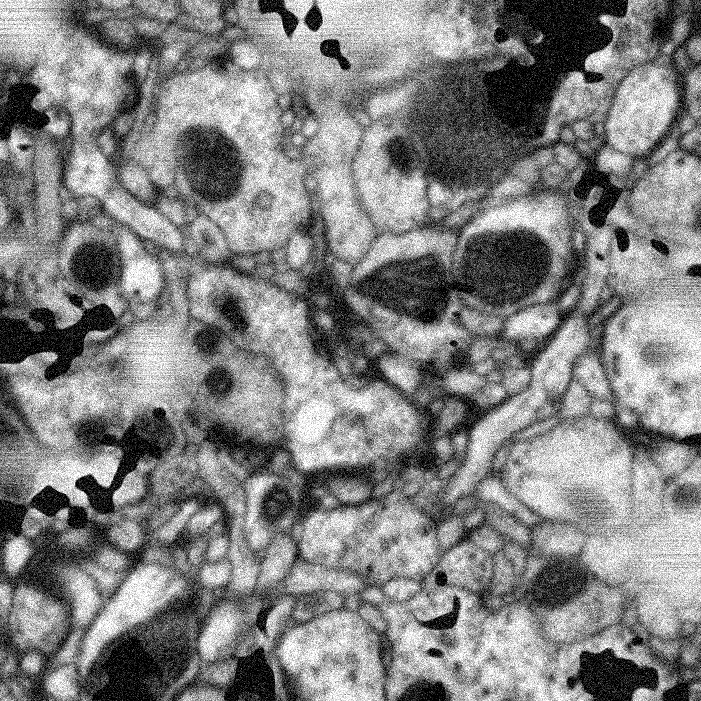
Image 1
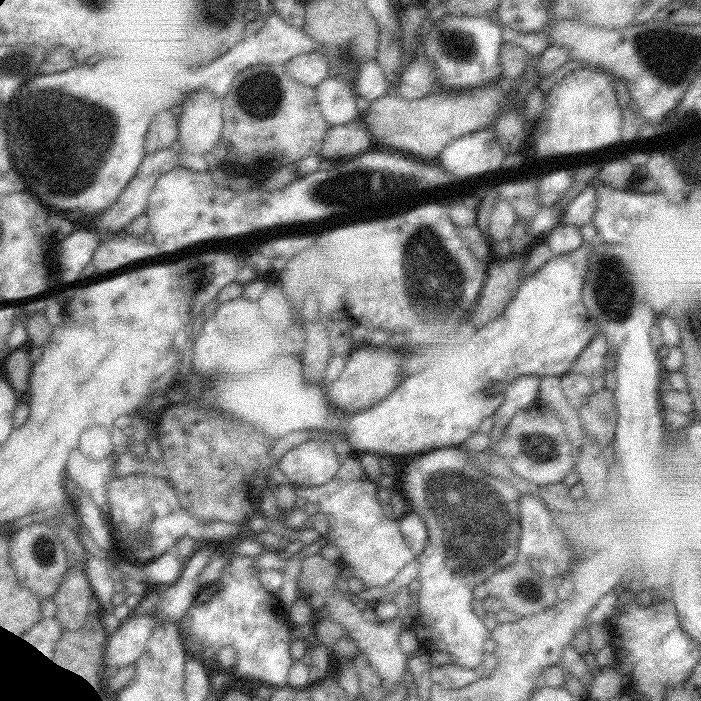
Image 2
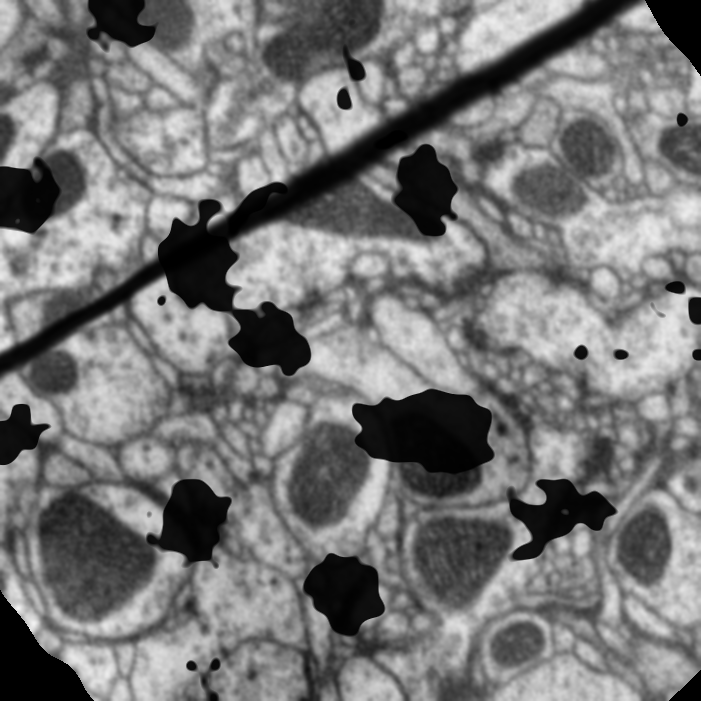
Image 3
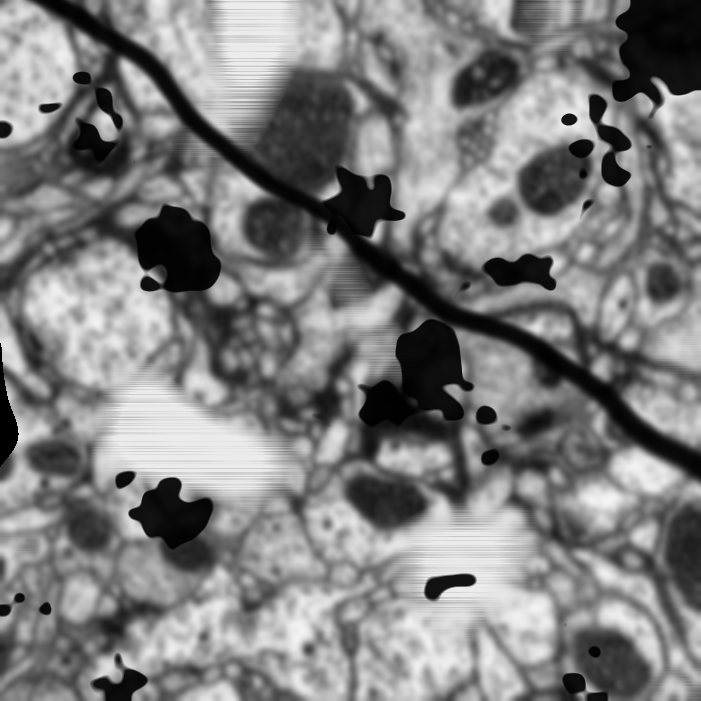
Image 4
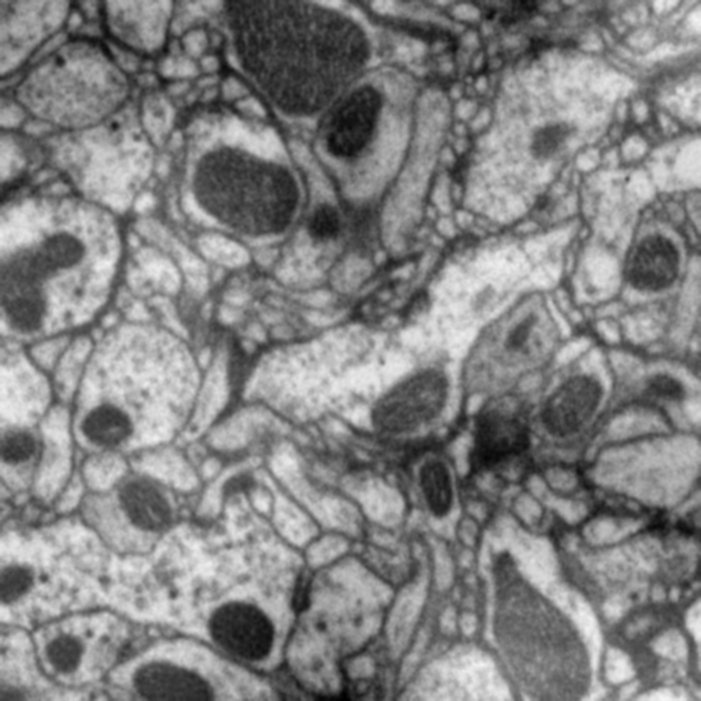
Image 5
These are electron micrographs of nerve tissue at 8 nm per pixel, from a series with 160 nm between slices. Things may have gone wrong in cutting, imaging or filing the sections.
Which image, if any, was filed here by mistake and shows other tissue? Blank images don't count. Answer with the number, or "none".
none

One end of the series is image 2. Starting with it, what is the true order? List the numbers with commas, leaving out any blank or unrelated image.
2, 3, 5, 1, 4

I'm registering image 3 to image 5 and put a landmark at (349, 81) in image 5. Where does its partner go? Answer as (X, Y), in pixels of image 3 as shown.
(476, 503)

